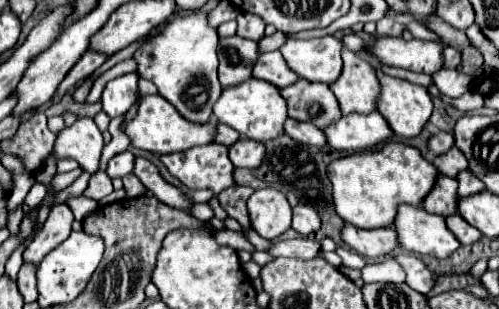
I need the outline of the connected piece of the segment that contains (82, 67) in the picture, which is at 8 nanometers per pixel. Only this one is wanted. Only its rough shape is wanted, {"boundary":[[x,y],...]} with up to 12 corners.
{"boundary":[[86,51],[58,85],[56,105],[70,87],[92,75],[106,57],[96,51]]}

